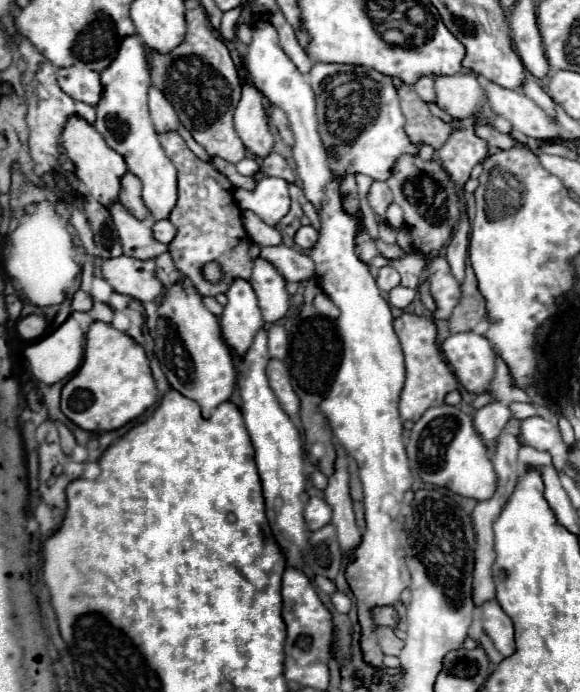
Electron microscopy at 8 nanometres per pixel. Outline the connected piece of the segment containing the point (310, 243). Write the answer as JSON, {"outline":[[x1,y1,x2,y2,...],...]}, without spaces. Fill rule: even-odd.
{"outline":[[306,225,306,227,300,227,296,237,294,237,294,243,300,247,300,249,312,249,318,241,318,231,312,227,312,225]]}

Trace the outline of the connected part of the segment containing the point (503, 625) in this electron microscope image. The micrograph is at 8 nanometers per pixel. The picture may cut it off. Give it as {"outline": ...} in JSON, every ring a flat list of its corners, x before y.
{"outline":[[488,601,482,605,482,621,484,631,492,639,496,649,504,657,510,657,510,653,514,653,514,625,510,617,506,617,498,601]]}

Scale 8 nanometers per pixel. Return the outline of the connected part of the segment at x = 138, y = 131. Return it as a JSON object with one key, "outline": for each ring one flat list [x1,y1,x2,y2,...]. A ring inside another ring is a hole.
{"outline":[[126,37,120,45,120,51,112,65,102,71,102,99,96,105,96,123,94,127,102,133,104,141,110,149,118,151,128,171,134,173,142,181,142,201,150,211,154,221,168,219,170,211,176,205,176,169,174,163,166,157,158,133,150,121,148,113,148,87,150,87,150,69,146,63,146,51,138,37]]}

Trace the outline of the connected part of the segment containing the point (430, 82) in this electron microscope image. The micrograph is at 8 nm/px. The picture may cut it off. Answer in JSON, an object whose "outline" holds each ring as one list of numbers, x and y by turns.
{"outline":[[420,77,414,83,414,89,420,95,420,99,424,99,426,103,428,101,434,101,434,79,432,77]]}

